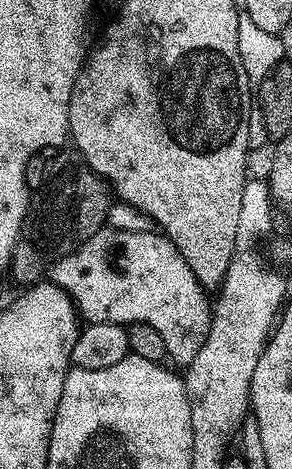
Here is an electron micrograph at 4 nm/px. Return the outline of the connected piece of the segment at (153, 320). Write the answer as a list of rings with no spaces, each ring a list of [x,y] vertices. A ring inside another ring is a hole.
[[[103,228],[78,249],[54,263],[48,274],[54,285],[59,286],[74,301],[75,310],[87,323],[140,323],[156,328],[157,334],[164,340],[166,358],[174,361],[175,367],[190,366],[192,360],[196,360],[196,352],[204,348],[204,340],[210,331],[211,299],[206,299],[207,291],[196,280],[192,268],[188,268],[184,256],[162,232],[128,232]]]

